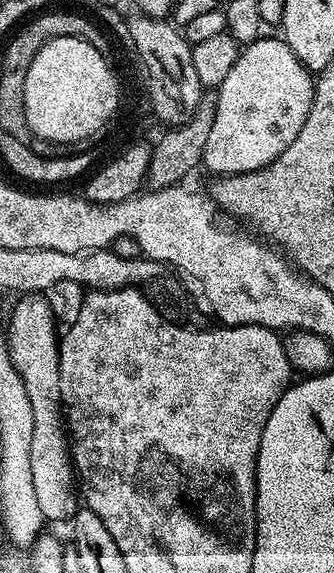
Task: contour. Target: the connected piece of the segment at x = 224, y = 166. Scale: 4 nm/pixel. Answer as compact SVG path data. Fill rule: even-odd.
M261 37L247 44L220 82L217 113L207 138L203 166L219 177L270 165L306 125L315 92L313 72L294 57L294 49L283 38Z

